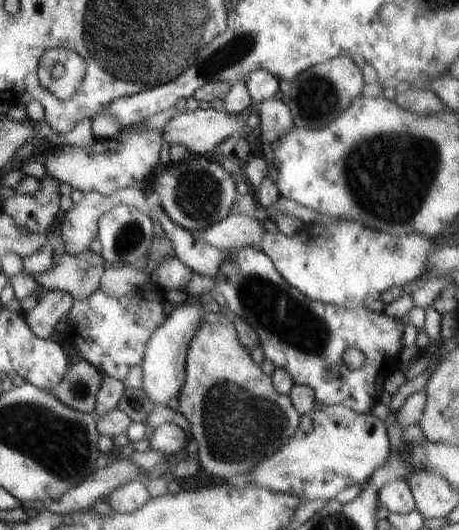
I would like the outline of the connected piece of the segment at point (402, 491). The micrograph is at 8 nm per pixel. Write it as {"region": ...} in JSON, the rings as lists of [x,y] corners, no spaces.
{"region":[[[404,478],[389,481],[377,492],[380,506],[393,514],[409,514],[416,509],[411,489]]]}

